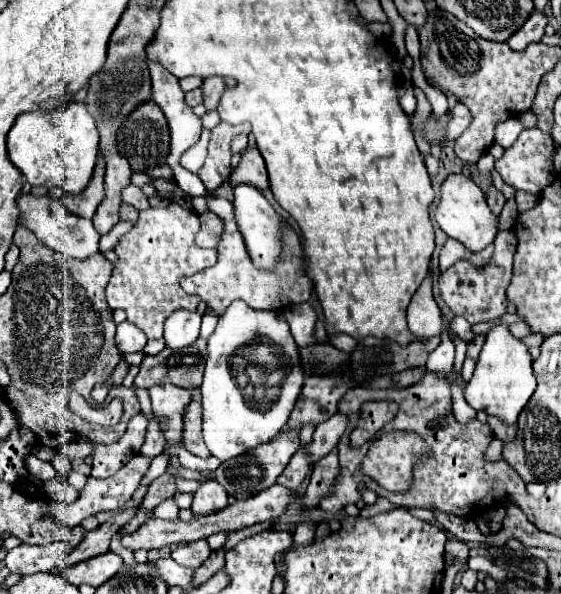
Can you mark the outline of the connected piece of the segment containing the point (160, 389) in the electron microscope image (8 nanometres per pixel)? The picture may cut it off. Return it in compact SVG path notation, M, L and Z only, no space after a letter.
M158 384L148 392L152 398L152 410L158 412L158 416L166 416L170 420L168 440L174 440L174 436L180 436L182 432L182 412L190 400L190 392L174 384Z

